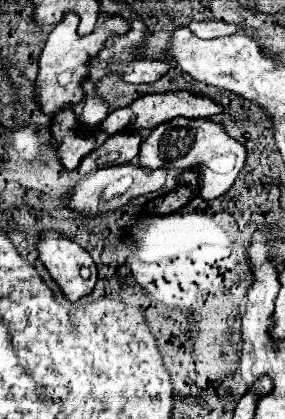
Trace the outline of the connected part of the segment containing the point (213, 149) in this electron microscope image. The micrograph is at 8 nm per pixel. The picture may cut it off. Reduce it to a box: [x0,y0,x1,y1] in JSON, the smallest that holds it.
[138,118,246,200]

